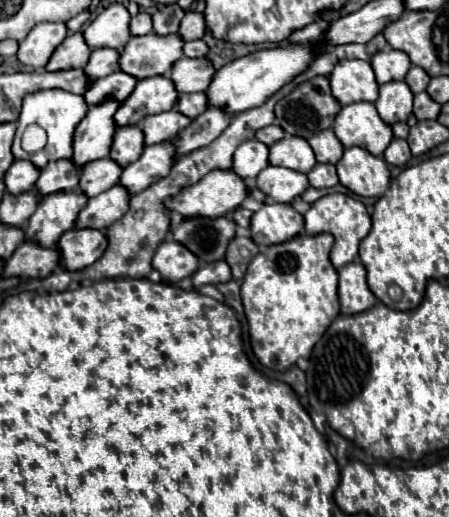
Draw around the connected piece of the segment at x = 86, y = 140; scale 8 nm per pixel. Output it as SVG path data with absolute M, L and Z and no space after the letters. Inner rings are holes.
M104 102L102 106L90 106L86 118L78 124L72 142L74 154L70 158L78 168L108 156L110 142L114 136L114 122L110 122L114 110L118 110L118 102Z

